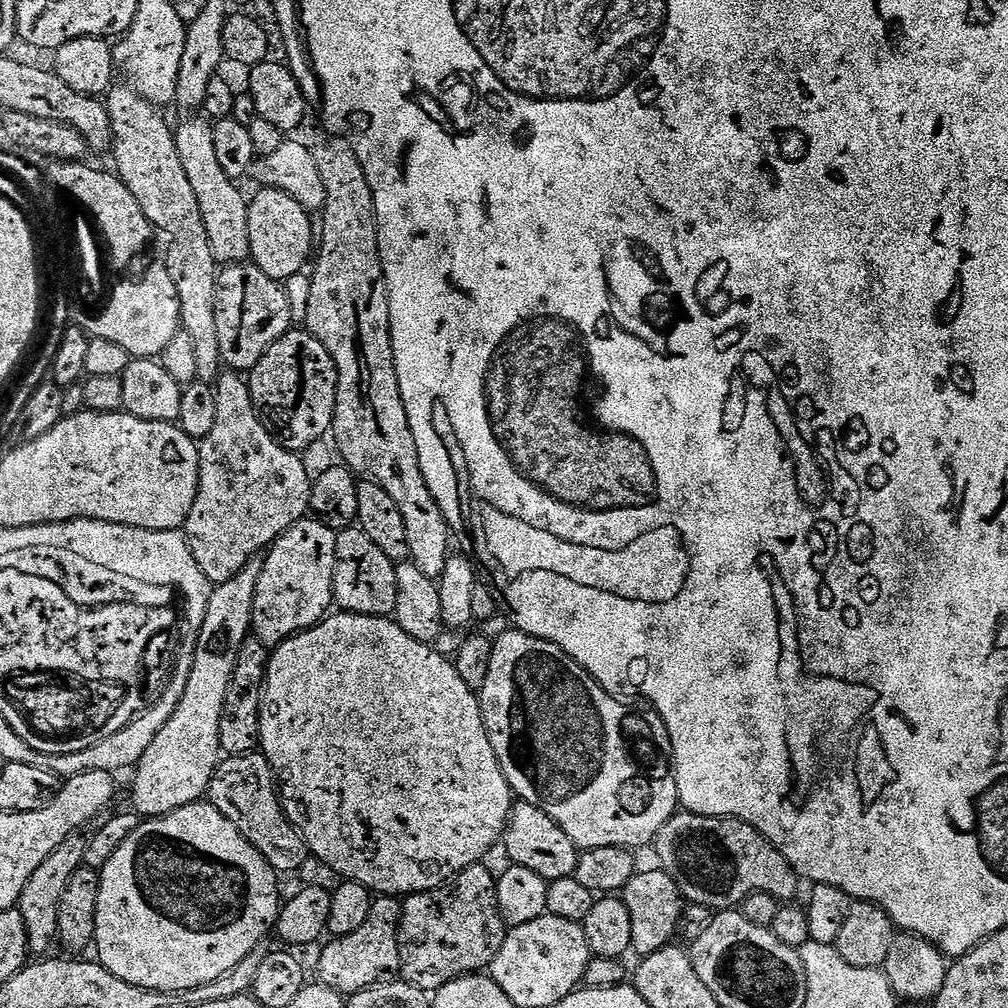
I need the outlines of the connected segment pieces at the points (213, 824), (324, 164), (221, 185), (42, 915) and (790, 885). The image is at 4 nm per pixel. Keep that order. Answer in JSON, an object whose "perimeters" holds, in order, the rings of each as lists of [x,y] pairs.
{"perimeters":[[[[197,802],[190,806],[182,806],[165,816],[145,819],[114,850],[114,858],[106,862],[106,866],[99,869],[100,889],[98,890],[98,910],[96,911],[96,939],[94,949],[100,957],[99,963],[110,974],[116,975],[122,982],[130,983],[135,987],[145,988],[159,994],[176,992],[182,994],[186,990],[194,990],[194,986],[206,986],[218,978],[222,978],[230,970],[234,970],[245,960],[251,952],[265,939],[268,927],[275,925],[280,918],[282,899],[280,900],[280,884],[276,869],[268,865],[266,857],[249,842],[247,838],[230,822],[211,802]]],[[[350,150],[344,152],[321,152],[315,153],[315,175],[318,177],[319,187],[324,187],[324,212],[322,212],[322,242],[318,245],[318,251],[314,256],[314,263],[310,268],[310,306],[306,310],[306,318],[303,323],[306,330],[314,338],[318,338],[318,342],[322,342],[322,346],[326,346],[326,350],[330,354],[330,358],[334,358],[334,366],[338,374],[338,386],[336,387],[336,409],[334,410],[334,418],[332,419],[331,435],[336,436],[336,448],[340,451],[340,456],[345,465],[357,477],[367,478],[371,483],[377,484],[386,490],[386,494],[390,494],[390,498],[394,498],[394,506],[398,506],[398,510],[402,513],[402,522],[406,522],[406,538],[410,542],[410,560],[411,563],[418,566],[418,570],[422,570],[422,574],[426,574],[431,580],[439,581],[442,570],[446,570],[446,562],[450,555],[448,549],[448,524],[444,521],[445,509],[434,498],[434,494],[429,490],[426,478],[422,474],[422,466],[418,462],[418,446],[414,446],[414,434],[410,430],[410,422],[406,418],[406,406],[402,402],[402,394],[398,386],[398,374],[394,366],[394,358],[392,357],[392,331],[390,330],[390,306],[388,305],[388,291],[386,290],[386,282],[384,281],[384,267],[380,261],[380,247],[378,246],[378,234],[376,233],[376,207],[374,206],[374,198],[372,191],[368,185],[368,179],[364,173],[364,167],[358,162],[358,158]]],[[[204,118],[185,120],[188,121],[181,128],[175,129],[178,158],[182,158],[186,178],[190,178],[190,187],[194,190],[194,195],[198,197],[212,257],[220,266],[243,264],[250,256],[249,197],[243,196],[236,189],[239,188],[237,181],[228,177],[226,170],[222,170],[222,166],[218,166],[218,154],[214,154],[213,125]]],[[[90,823],[70,833],[66,842],[62,842],[62,846],[58,846],[58,850],[54,850],[54,854],[50,854],[50,858],[46,858],[46,862],[42,862],[42,866],[38,866],[38,870],[34,870],[34,874],[26,882],[26,890],[22,890],[18,907],[22,918],[26,922],[28,947],[33,953],[51,953],[48,951],[51,950],[52,943],[54,945],[57,943],[58,906],[62,898],[62,890],[66,886],[70,874],[79,870],[84,864],[84,851],[86,846],[90,846],[96,829],[97,825]]],[[[681,811],[671,816],[662,826],[654,841],[659,867],[675,882],[681,897],[689,904],[701,904],[711,910],[732,910],[740,906],[748,896],[764,893],[777,902],[792,902],[797,898],[798,877],[788,859],[782,855],[754,826],[741,820],[722,816],[695,816],[693,812]]]]}

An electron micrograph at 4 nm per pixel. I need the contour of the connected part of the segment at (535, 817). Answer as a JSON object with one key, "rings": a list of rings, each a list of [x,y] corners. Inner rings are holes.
{"rings":[[[513,803],[512,815],[508,818],[502,837],[502,848],[503,844],[512,864],[526,866],[526,870],[534,870],[534,874],[538,874],[543,880],[551,882],[558,878],[566,878],[576,871],[576,844],[557,826],[554,818],[550,818],[535,804]]]}

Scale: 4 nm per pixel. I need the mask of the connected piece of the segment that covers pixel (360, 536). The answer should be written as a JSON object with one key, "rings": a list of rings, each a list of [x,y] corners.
{"rings":[[[358,526],[341,530],[335,542],[335,582],[333,601],[341,610],[364,616],[393,615],[397,604],[395,563]]]}

